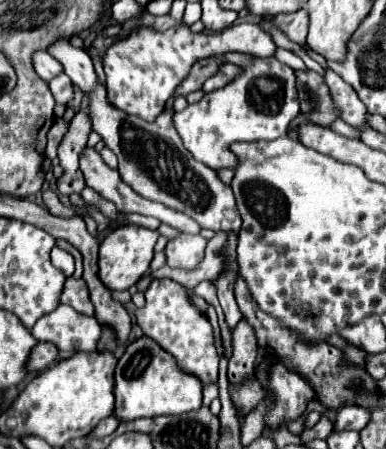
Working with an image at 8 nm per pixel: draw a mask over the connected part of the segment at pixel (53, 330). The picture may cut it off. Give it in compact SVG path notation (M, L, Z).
M59 305L53 313L47 313L45 317L41 317L33 325L31 333L33 337L37 337L37 341L57 345L59 351L95 351L101 335L101 327L93 315L85 315L85 313L81 315L81 313L75 313L75 309L71 309L69 305Z

